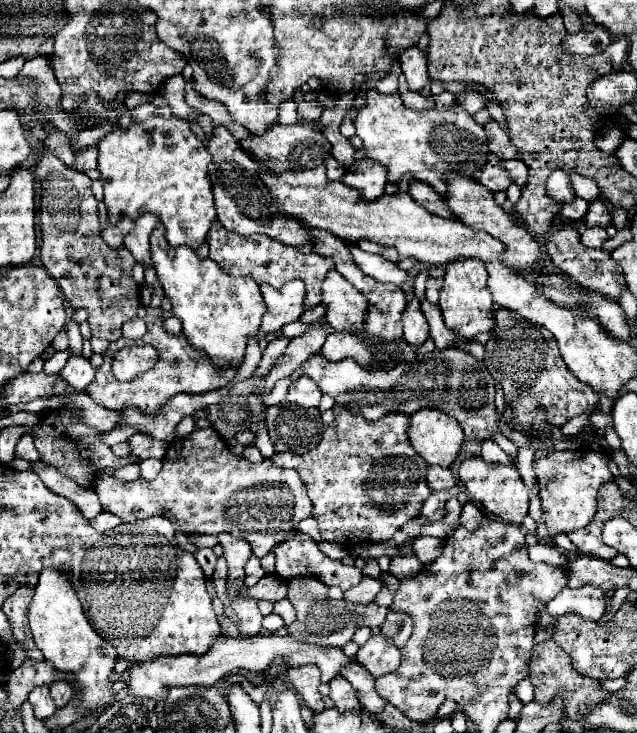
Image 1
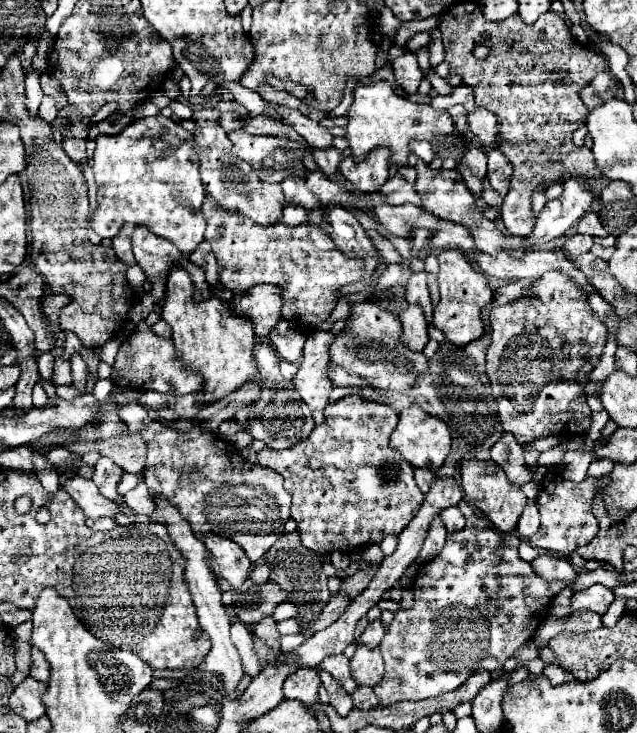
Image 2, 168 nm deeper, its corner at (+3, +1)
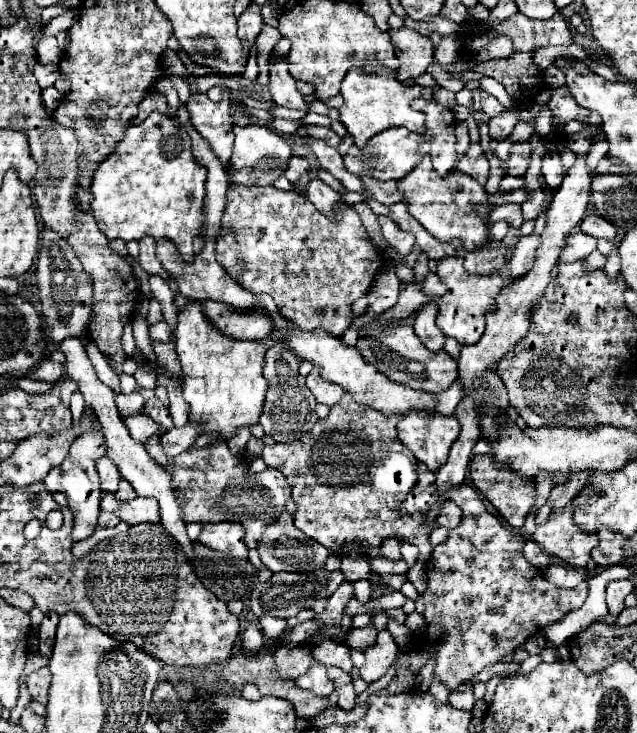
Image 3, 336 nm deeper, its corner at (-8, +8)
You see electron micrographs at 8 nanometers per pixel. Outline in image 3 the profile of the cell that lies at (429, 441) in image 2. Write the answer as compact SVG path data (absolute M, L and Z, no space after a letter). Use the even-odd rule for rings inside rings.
M406 414L398 420L396 430L400 442L416 460L436 472L448 460L448 450L460 434L460 424L454 416Z

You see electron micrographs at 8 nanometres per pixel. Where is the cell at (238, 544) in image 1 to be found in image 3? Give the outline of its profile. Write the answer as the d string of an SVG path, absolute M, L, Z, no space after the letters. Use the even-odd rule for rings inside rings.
M208 522L204 524L198 542L212 550L232 554L236 558L248 558L248 548L244 544L244 530L238 522Z

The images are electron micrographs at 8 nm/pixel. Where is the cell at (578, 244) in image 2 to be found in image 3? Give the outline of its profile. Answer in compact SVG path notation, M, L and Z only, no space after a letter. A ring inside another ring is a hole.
M574 232L566 238L558 262L578 262L596 250L596 238L588 238L584 232Z

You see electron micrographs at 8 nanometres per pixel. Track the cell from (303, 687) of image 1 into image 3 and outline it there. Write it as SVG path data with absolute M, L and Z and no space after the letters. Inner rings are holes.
M312 664L308 668L308 672L302 674L300 678L296 678L294 682L296 682L298 688L310 690L316 696L330 696L334 692L334 686L326 676L326 666L324 664Z

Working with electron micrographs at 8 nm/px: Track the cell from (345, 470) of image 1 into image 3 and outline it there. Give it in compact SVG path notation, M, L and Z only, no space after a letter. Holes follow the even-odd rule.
M344 394L340 402L330 408L330 414L318 420L302 438L286 444L264 446L260 454L266 466L278 468L292 488L292 500L296 504L292 518L296 528L302 530L308 538L326 546L332 554L340 554L346 548L380 546L382 538L396 534L418 547L419 562L426 563L430 559L433 546L428 540L429 532L424 526L424 516L414 514L412 518L408 518L396 510L396 506L404 502L404 498L416 484L416 458L396 438L398 420L400 418L388 418L386 414L380 414L370 406L360 406L358 402L352 402L350 394Z

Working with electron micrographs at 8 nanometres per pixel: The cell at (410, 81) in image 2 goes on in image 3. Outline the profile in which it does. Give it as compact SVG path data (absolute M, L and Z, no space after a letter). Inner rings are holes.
M406 26L392 28L390 40L394 44L394 54L400 60L400 68L396 70L396 78L400 82L414 80L424 74L426 68L434 62L432 42L428 36L422 36Z

